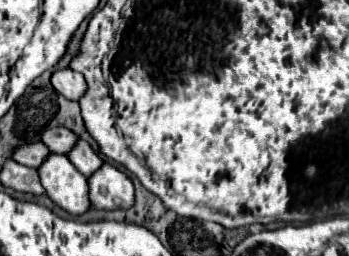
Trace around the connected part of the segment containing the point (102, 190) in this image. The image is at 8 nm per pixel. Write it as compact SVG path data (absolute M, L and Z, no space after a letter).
M102 164L92 176L88 176L88 196L90 206L102 210L114 210L116 200L122 202L124 208L134 204L134 186L132 180L114 168L112 164Z

